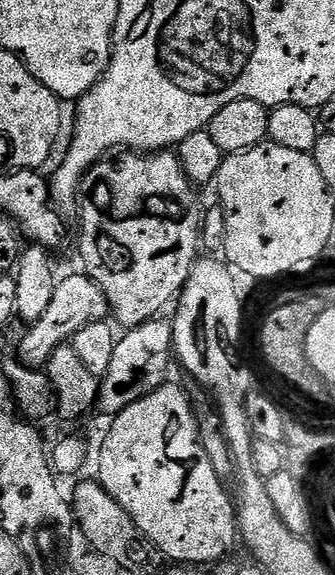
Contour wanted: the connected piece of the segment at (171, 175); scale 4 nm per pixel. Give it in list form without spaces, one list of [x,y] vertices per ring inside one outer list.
[[[123,150],[118,154],[108,154],[102,160],[98,160],[96,164],[83,175],[83,180],[79,184],[79,194],[77,197],[77,205],[79,204],[79,256],[83,259],[86,275],[90,276],[96,284],[101,286],[101,290],[107,299],[107,306],[110,315],[115,316],[114,323],[120,329],[126,330],[141,326],[147,320],[156,319],[160,315],[159,312],[167,303],[170,305],[172,301],[178,297],[183,291],[185,282],[191,273],[191,267],[194,266],[196,260],[201,256],[201,237],[203,235],[203,217],[205,215],[204,205],[199,205],[199,196],[196,185],[192,184],[187,176],[187,172],[181,166],[178,155],[174,151],[164,150],[161,152],[153,152],[144,154],[134,150]]]

